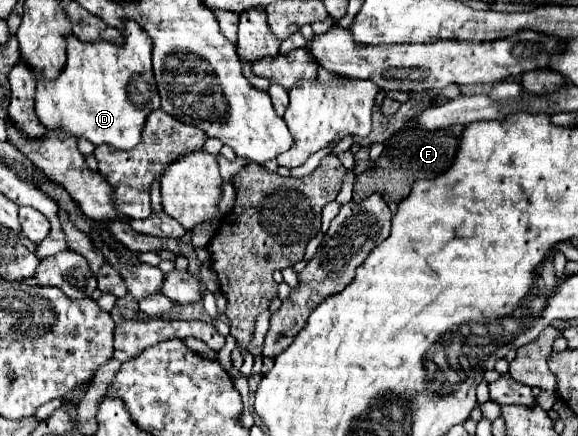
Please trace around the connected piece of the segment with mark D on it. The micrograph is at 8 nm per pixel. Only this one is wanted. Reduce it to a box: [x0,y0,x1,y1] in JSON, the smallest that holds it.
[35,23,161,151]

